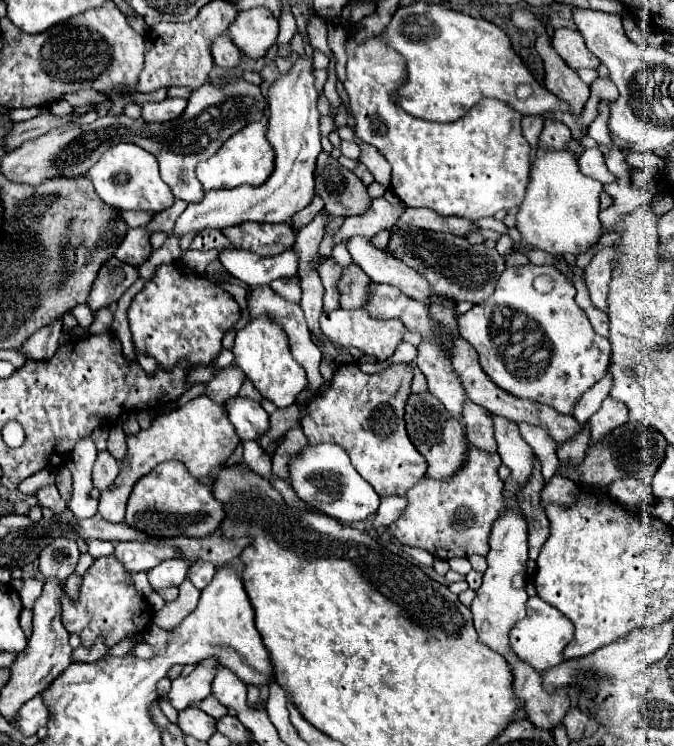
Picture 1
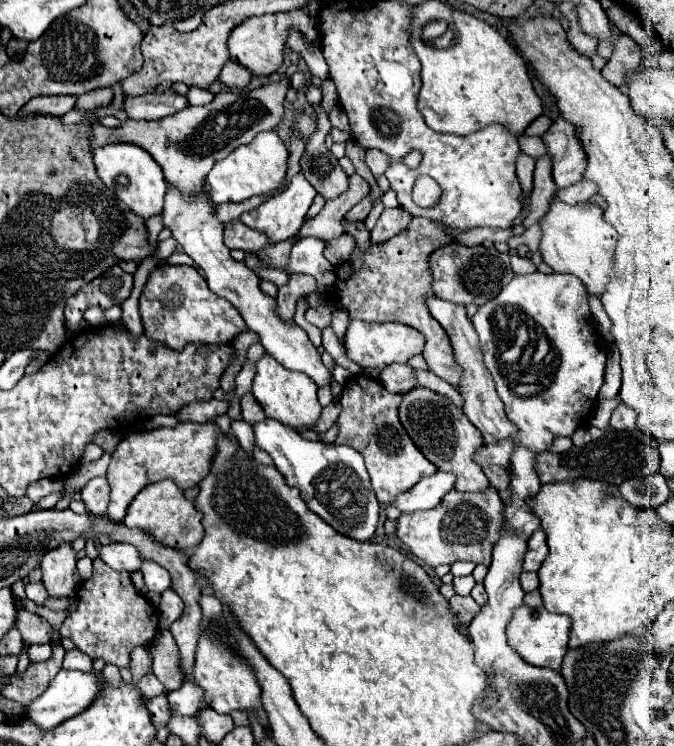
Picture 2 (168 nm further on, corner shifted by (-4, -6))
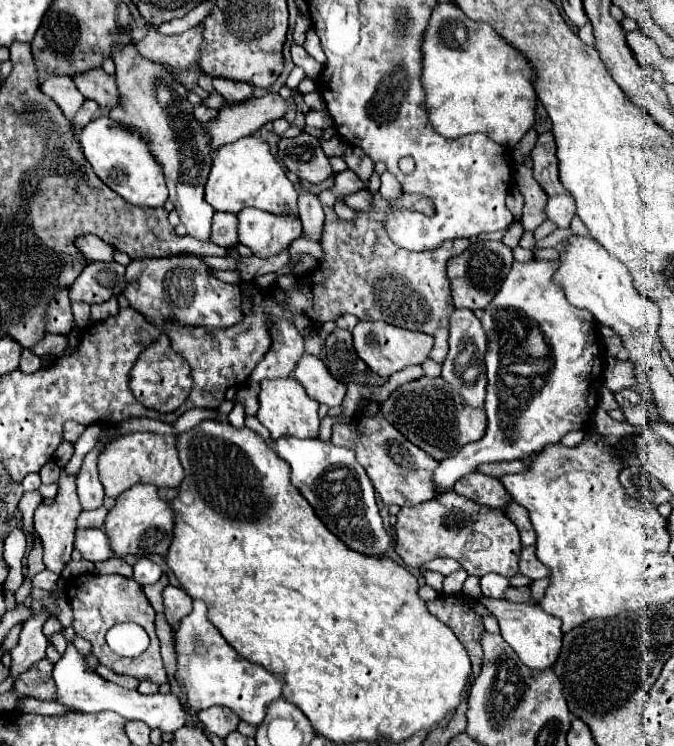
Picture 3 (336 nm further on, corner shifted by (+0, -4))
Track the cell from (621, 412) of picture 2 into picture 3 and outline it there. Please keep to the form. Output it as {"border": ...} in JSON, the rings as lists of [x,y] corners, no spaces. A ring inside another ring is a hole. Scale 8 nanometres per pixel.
{"border":[[[624,388],[624,390],[620,390],[620,392],[614,392],[614,398],[616,398],[616,402],[620,404],[620,408],[640,404],[640,396],[638,396],[638,392],[636,392],[634,388]]]}

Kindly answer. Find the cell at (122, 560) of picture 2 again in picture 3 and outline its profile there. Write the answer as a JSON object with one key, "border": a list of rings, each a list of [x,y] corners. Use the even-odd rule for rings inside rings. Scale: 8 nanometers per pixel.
{"border":[[[76,528],[74,550],[78,550],[90,562],[102,562],[112,556],[104,530],[98,528]]]}

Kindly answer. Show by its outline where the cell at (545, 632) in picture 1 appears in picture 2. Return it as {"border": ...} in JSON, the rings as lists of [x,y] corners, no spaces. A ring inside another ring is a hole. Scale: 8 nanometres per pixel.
{"border":[[[522,606],[522,608],[518,608],[518,612],[514,612],[514,616],[508,624],[508,642],[528,664],[560,670],[562,658],[568,650],[570,628],[572,628],[572,622],[564,614],[552,614],[546,608]]]}

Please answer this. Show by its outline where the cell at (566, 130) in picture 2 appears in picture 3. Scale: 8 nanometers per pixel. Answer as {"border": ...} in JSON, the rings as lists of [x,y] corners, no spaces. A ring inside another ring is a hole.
{"border":[[[544,132],[538,136],[536,146],[530,152],[534,160],[534,180],[542,186],[548,196],[568,194],[558,178],[558,158],[554,150],[554,136],[552,132]]]}

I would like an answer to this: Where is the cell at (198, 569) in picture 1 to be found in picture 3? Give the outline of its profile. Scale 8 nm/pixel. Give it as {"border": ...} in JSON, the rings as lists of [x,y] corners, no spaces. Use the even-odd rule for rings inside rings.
{"border":[[[194,600],[192,604],[192,612],[182,618],[176,634],[174,634],[174,644],[176,644],[176,680],[182,682],[182,686],[186,688],[186,694],[188,694],[188,706],[192,710],[204,710],[204,708],[210,708],[210,706],[226,706],[230,708],[232,712],[236,712],[240,716],[240,720],[248,722],[248,724],[254,724],[258,726],[258,722],[262,722],[264,714],[266,714],[266,706],[274,700],[274,698],[280,698],[280,692],[282,692],[282,678],[280,674],[272,674],[268,672],[266,668],[258,666],[258,664],[252,664],[248,662],[246,658],[242,658],[224,638],[222,634],[216,630],[216,626],[208,620],[206,616],[206,604],[202,600]]]}

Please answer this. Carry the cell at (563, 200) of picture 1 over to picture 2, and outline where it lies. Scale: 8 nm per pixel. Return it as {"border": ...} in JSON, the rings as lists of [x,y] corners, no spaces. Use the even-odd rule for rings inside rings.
{"border":[[[554,196],[550,202],[550,210],[540,218],[538,226],[542,230],[538,248],[542,260],[552,266],[554,272],[568,272],[578,276],[590,294],[602,296],[610,278],[612,254],[616,244],[616,232],[602,218],[602,208],[594,202],[568,204]]]}

